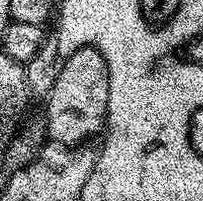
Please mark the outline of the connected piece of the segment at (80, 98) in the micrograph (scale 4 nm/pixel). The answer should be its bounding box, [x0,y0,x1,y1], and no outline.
[42,47,109,145]

